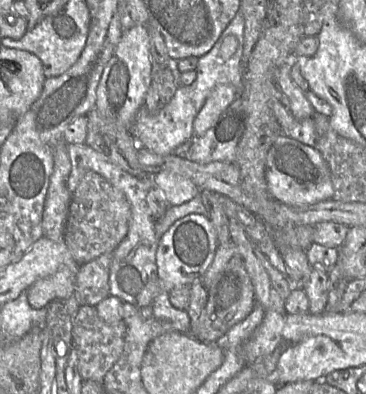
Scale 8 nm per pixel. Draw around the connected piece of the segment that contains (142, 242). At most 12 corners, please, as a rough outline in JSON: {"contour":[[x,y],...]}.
{"contour":[[85,143],[68,144],[72,193],[92,170],[130,203],[112,252],[109,295],[189,333],[187,312],[162,291],[153,175],[132,175]]}

